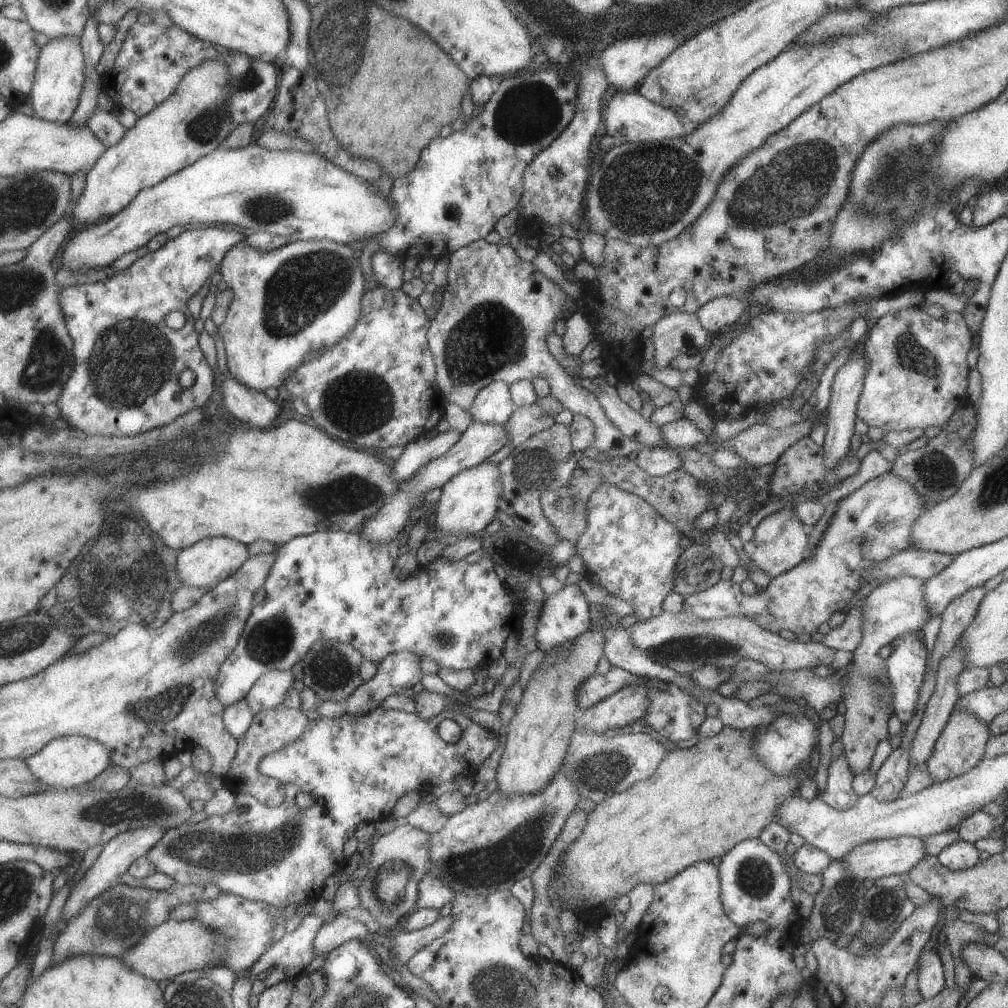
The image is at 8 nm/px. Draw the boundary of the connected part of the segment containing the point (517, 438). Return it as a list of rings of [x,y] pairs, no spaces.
[[[537,404],[516,407],[515,412],[506,420],[508,442],[512,448],[521,444],[530,436],[549,428],[553,424],[549,413],[545,413]]]

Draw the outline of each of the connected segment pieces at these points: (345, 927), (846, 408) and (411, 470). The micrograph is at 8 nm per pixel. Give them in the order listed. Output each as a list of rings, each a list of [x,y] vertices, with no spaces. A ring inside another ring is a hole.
[[[339,913],[332,918],[331,923],[325,923],[316,932],[312,940],[314,956],[316,954],[326,955],[331,948],[351,939],[359,938],[365,941],[369,934],[367,927],[361,921],[345,913]]]
[[[849,355],[846,364],[843,364],[834,374],[834,379],[830,389],[830,399],[828,407],[825,409],[825,421],[827,423],[822,449],[824,452],[824,461],[828,467],[832,467],[845,453],[849,451],[849,440],[853,436],[853,422],[856,417],[856,406],[858,396],[862,389],[864,375],[864,355]]]
[[[456,429],[437,432],[433,438],[420,438],[405,445],[403,452],[391,461],[391,478],[400,484],[404,483],[424,464],[445,454],[460,437]]]

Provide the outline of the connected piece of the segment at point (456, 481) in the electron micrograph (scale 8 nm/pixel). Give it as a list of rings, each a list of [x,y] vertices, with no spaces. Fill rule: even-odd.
[[[483,461],[455,473],[455,476],[442,484],[440,489],[440,497],[432,517],[432,524],[445,532],[452,532],[452,536],[460,538],[465,534],[479,533],[494,519],[493,515],[498,510],[497,503],[502,495],[502,482],[497,464]]]

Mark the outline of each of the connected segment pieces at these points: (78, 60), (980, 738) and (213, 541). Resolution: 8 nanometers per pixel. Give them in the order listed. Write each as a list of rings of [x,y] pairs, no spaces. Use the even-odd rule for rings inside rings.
[[[80,36],[49,39],[39,47],[26,109],[37,118],[57,124],[67,123],[78,105],[85,75]]]
[[[961,707],[951,709],[947,722],[939,736],[936,736],[931,754],[925,762],[932,782],[940,783],[969,772],[984,756],[984,746],[989,737],[988,726],[983,721]]]
[[[205,537],[177,552],[176,571],[183,585],[212,588],[235,572],[248,556],[243,543],[227,537]]]

